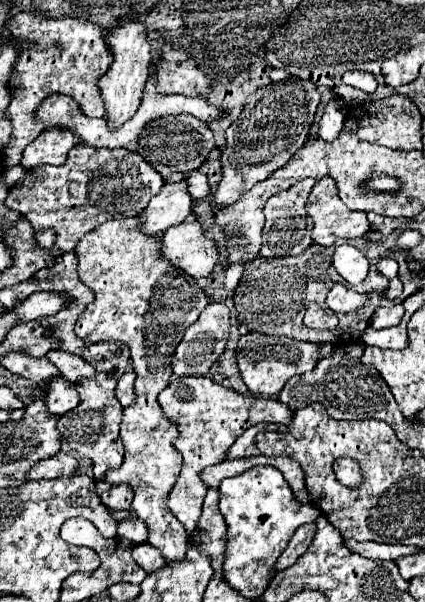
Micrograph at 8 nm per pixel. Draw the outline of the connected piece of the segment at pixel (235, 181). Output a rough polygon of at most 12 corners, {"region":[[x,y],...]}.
{"region":[[261,87],[227,129],[213,203],[231,205],[305,145],[321,93]]}

